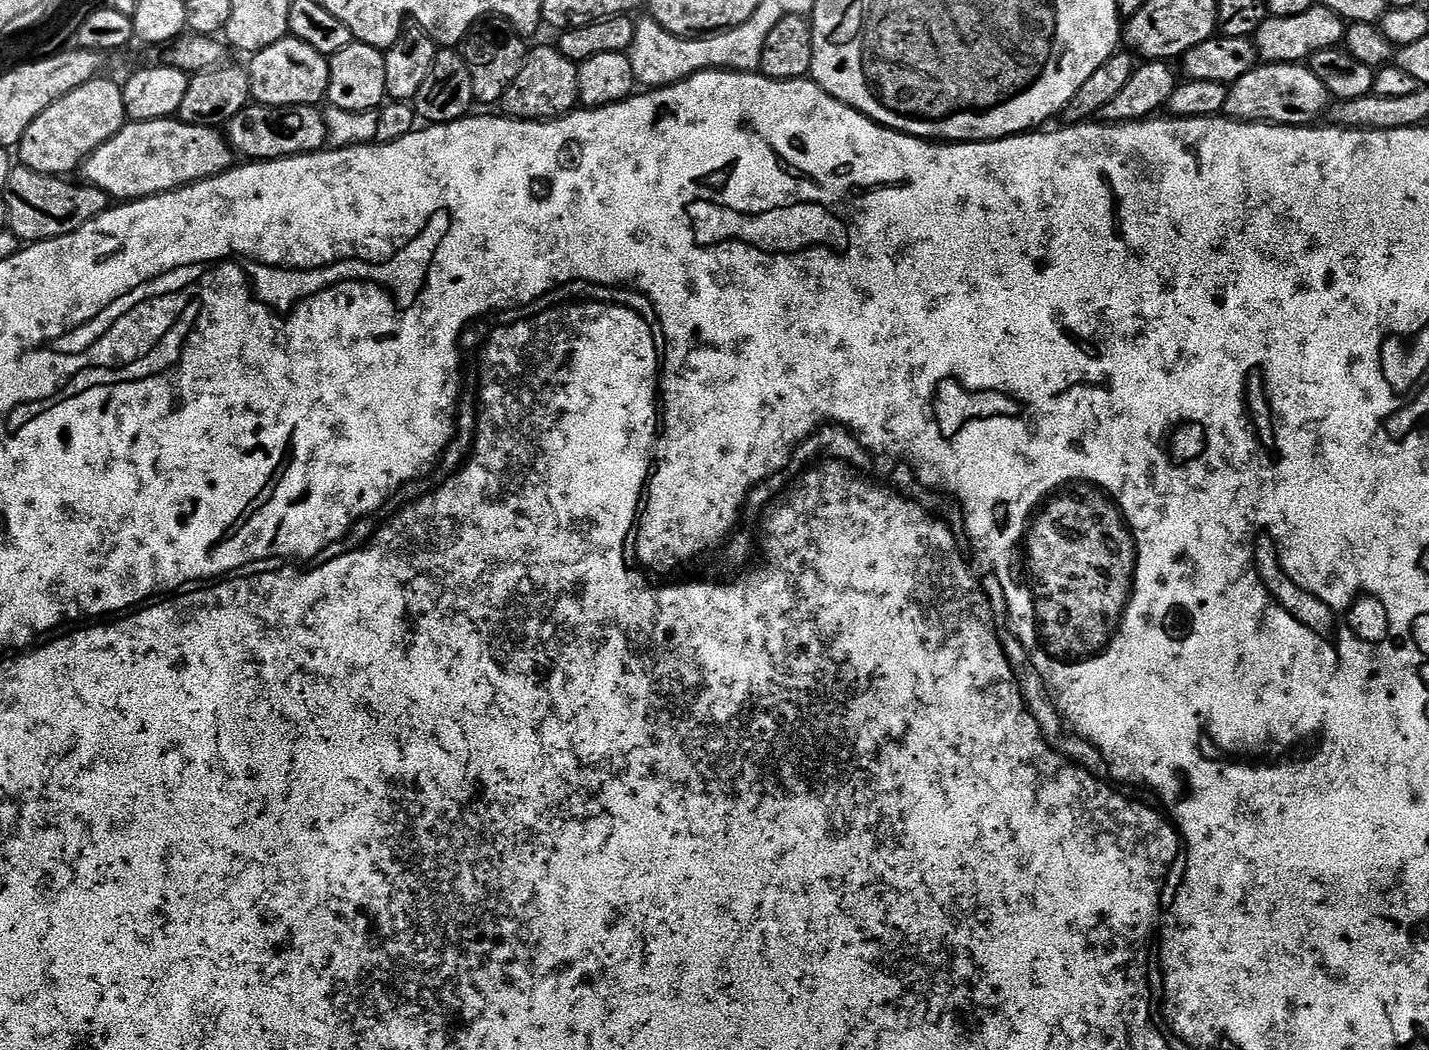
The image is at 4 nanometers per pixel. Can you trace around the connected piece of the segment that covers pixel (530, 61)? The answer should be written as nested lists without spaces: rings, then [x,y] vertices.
[[[544,44],[541,48],[533,47],[524,57],[518,78],[510,82],[498,108],[503,115],[510,116],[513,120],[554,120],[567,116],[579,104],[577,61],[566,58],[559,47],[552,45],[551,48]]]

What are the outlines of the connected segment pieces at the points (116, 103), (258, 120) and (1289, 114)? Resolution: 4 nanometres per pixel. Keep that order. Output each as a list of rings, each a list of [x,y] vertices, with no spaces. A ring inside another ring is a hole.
[[[97,78],[78,86],[70,94],[54,102],[26,130],[18,145],[19,163],[47,176],[67,177],[83,165],[85,158],[102,146],[126,123],[124,90],[119,83]]]
[[[249,103],[226,125],[226,139],[237,157],[248,162],[281,160],[284,156],[305,156],[321,151],[328,144],[323,111],[311,104],[266,106]]]
[[[1303,63],[1265,64],[1252,68],[1250,74],[1242,74],[1231,84],[1223,115],[1241,122],[1265,124],[1294,124],[1308,126],[1320,111],[1327,109],[1330,97],[1326,86],[1314,78],[1312,71]]]

